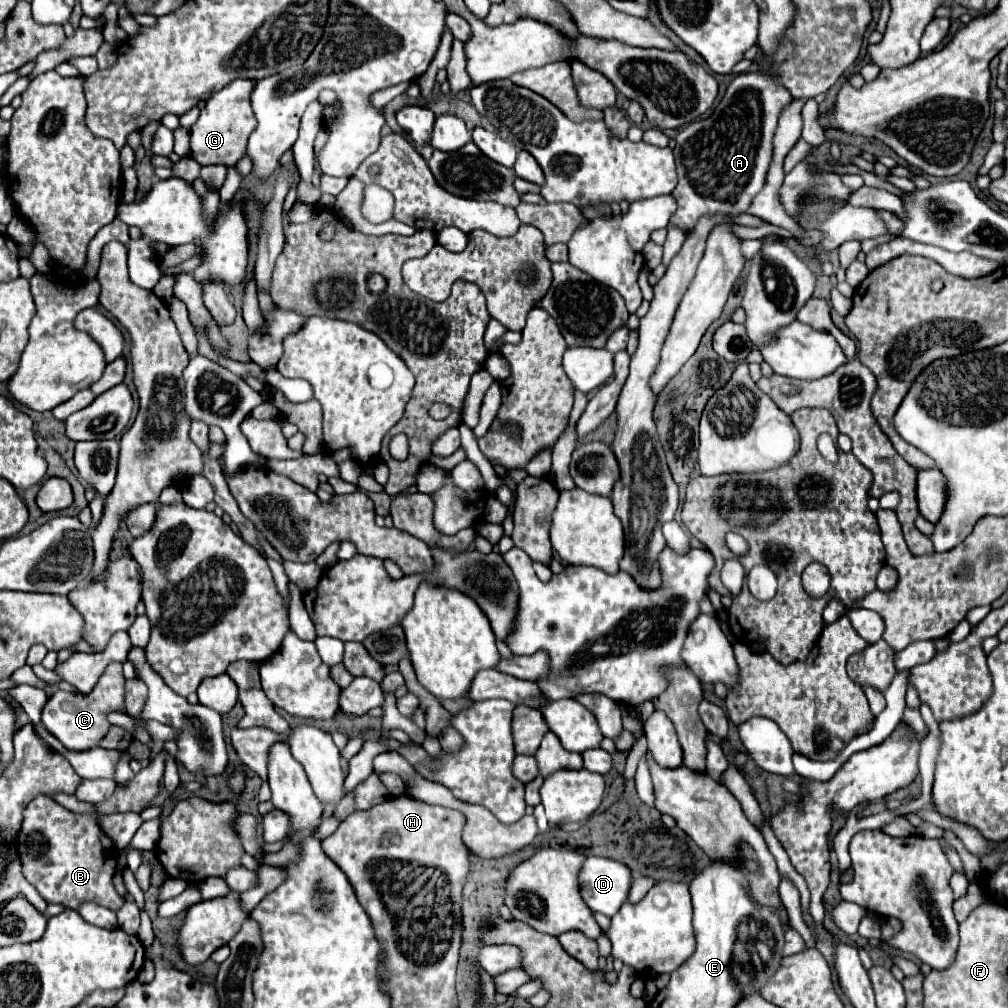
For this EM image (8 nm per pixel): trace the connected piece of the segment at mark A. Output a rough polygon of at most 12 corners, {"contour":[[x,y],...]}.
{"contour":[[777,64],[739,74],[677,134],[669,220],[747,214],[767,178]]}

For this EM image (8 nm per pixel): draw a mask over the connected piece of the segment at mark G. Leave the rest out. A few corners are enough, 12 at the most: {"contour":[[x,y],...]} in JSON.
{"contour":[[255,80],[211,94],[191,126],[191,158],[235,166],[257,126]]}

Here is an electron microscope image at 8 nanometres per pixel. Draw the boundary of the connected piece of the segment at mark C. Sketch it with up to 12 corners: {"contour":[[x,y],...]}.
{"contour":[[113,664],[89,694],[57,690],[43,726],[71,752],[97,748],[125,708]]}

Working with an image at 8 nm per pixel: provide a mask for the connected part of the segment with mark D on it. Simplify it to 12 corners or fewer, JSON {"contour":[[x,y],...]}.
{"contour":[[587,856],[579,886],[587,906],[617,914],[629,896],[629,866]]}

